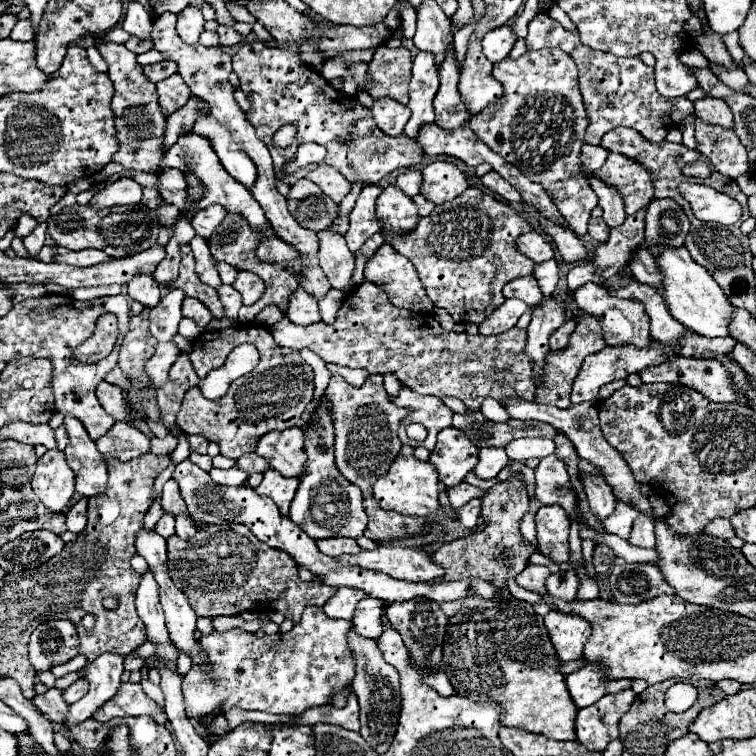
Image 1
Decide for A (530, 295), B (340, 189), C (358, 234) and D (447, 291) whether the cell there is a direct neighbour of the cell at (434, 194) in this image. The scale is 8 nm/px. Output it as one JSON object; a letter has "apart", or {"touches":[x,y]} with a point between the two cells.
{"A":"apart","B":"apart","C":"apart","D":{"touches":[453,199]}}

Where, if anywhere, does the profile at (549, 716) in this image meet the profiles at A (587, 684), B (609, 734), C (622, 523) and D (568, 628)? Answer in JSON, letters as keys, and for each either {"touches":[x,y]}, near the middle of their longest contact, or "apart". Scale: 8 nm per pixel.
{"A":{"touches":[569,694]},"B":{"touches":[574,723]},"C":"apart","D":{"touches":[549,640]}}

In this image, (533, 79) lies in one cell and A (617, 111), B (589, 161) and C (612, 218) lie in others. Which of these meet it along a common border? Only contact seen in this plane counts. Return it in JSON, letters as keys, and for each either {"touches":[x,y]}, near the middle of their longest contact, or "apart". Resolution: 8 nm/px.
{"A":{"touches":[577,79]},"B":{"touches":[579,162]},"C":{"touches":[593,191]}}

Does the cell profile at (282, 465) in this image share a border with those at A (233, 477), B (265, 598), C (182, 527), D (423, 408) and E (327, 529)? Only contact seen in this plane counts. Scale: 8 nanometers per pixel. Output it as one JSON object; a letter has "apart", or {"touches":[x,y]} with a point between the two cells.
{"A":"apart","B":"apart","C":"apart","D":"apart","E":{"touches":[305,453]}}

